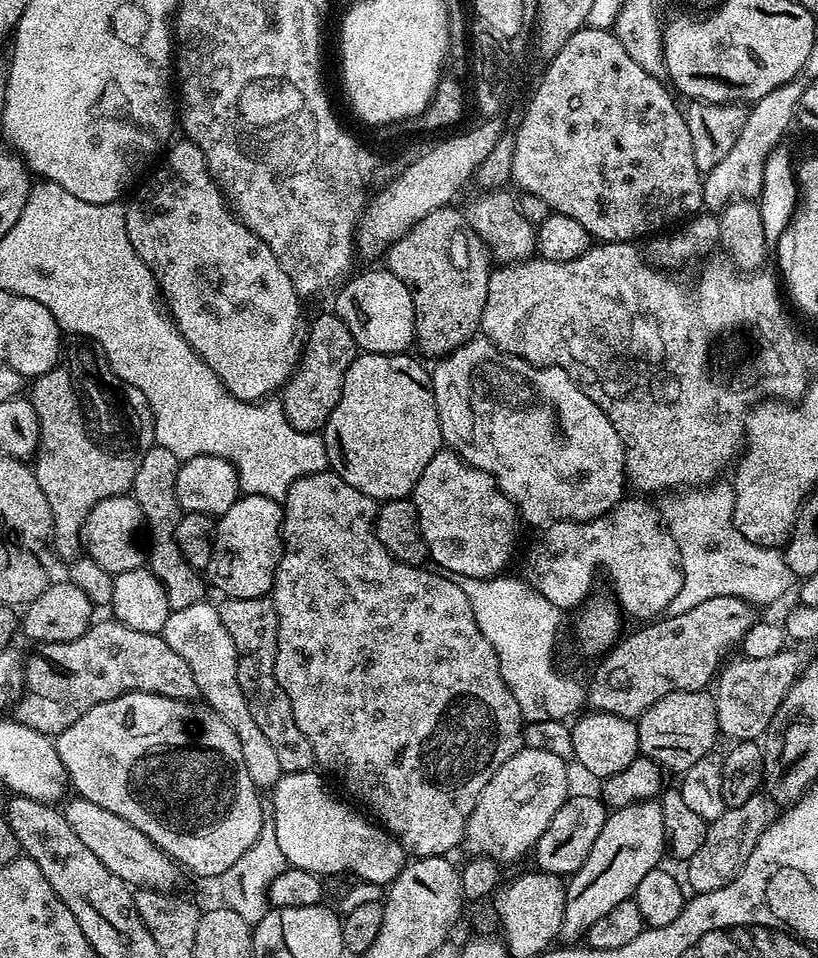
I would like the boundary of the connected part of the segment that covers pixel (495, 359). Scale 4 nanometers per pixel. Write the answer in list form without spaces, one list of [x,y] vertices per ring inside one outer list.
[[[473,338],[467,340],[462,346],[458,346],[453,352],[446,356],[439,357],[435,361],[436,369],[431,369],[432,389],[436,399],[436,409],[438,410],[438,422],[442,426],[442,438],[444,444],[451,451],[467,462],[472,468],[482,470],[494,478],[497,488],[505,492],[510,497],[512,503],[516,505],[519,519],[528,524],[540,524],[547,526],[556,520],[593,520],[602,514],[612,510],[615,504],[619,504],[626,496],[626,481],[624,478],[624,447],[618,438],[618,430],[606,418],[603,410],[593,402],[585,392],[578,387],[566,374],[566,370],[561,368],[538,368],[535,364],[528,364],[522,358],[511,356],[505,352],[499,352],[493,344],[483,338]]]

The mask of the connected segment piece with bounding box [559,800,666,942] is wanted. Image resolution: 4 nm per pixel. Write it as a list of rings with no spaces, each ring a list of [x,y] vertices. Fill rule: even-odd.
[[[656,800],[638,802],[634,806],[609,811],[602,826],[602,834],[590,846],[590,854],[578,871],[567,881],[566,910],[560,927],[559,939],[564,942],[580,942],[587,937],[590,926],[598,918],[610,914],[618,902],[626,902],[636,895],[638,882],[650,874],[650,870],[661,867],[660,860],[666,856],[662,810]]]

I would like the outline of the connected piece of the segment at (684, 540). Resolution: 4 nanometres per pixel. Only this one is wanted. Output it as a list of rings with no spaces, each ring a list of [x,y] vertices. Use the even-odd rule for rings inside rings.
[[[710,483],[703,490],[685,491],[680,494],[685,496],[678,497],[673,504],[663,505],[662,516],[668,525],[668,533],[674,538],[680,551],[680,565],[684,575],[682,590],[678,590],[674,602],[670,602],[668,607],[667,615],[669,616],[684,614],[707,599],[723,596],[742,599],[753,606],[772,604],[775,600],[782,599],[794,583],[792,571],[790,566],[786,566],[781,549],[754,546],[754,542],[746,542],[746,538],[742,538],[737,521],[734,519],[733,485],[720,483]]]

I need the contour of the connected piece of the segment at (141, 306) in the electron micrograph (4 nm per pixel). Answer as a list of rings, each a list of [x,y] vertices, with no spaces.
[[[33,183],[26,210],[22,210],[22,218],[18,218],[10,230],[10,262],[20,262],[25,271],[40,276],[38,298],[42,306],[54,314],[60,329],[65,333],[73,332],[76,335],[73,337],[99,344],[114,374],[146,394],[156,431],[155,443],[159,447],[170,450],[170,454],[183,462],[199,456],[227,453],[227,448],[240,436],[240,453],[234,456],[234,463],[240,476],[241,493],[283,501],[298,478],[328,468],[323,435],[290,426],[279,399],[265,398],[259,402],[240,403],[225,393],[224,384],[216,377],[214,370],[202,362],[200,355],[188,345],[184,335],[166,315],[158,299],[152,272],[142,258],[138,258],[134,246],[130,246],[130,236],[124,230],[124,210],[125,205],[120,202],[82,202],[82,198],[74,198],[70,190],[62,190],[62,186],[57,184]]]

